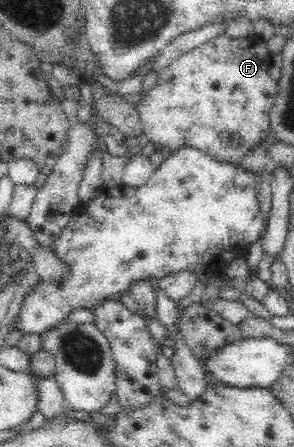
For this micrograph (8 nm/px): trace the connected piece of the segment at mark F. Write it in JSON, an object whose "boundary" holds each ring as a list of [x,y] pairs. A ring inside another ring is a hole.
{"boundary":[[[222,34],[182,54],[168,68],[159,71],[155,86],[143,93],[136,106],[144,130],[143,142],[171,151],[195,147],[213,159],[239,166],[243,158],[270,134],[269,113],[278,82],[269,75],[272,54],[265,43],[256,34],[242,39]]]}

